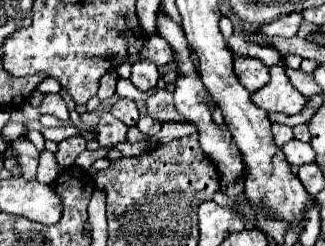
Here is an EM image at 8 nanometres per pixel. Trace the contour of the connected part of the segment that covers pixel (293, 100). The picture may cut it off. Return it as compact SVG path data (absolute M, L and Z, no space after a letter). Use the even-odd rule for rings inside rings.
M275 65L269 71L271 71L269 83L257 93L253 93L251 101L257 107L265 109L267 113L285 113L285 115L299 113L305 107L307 99L289 83L283 67Z

